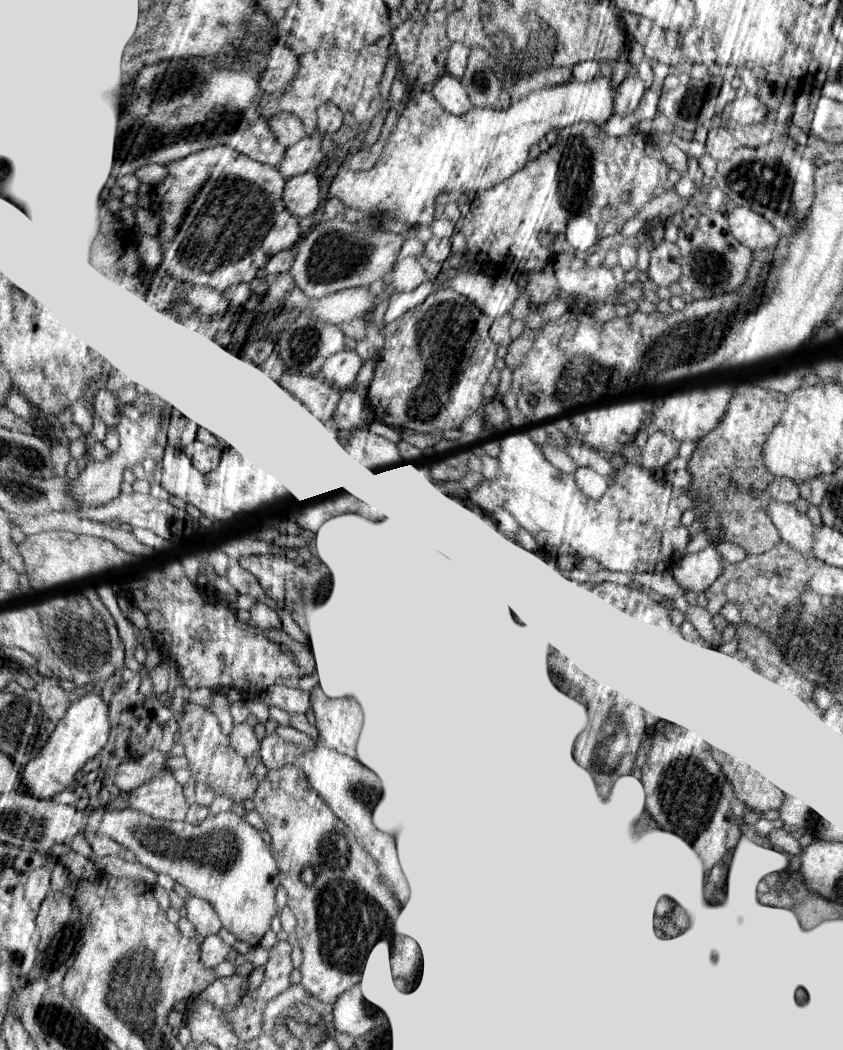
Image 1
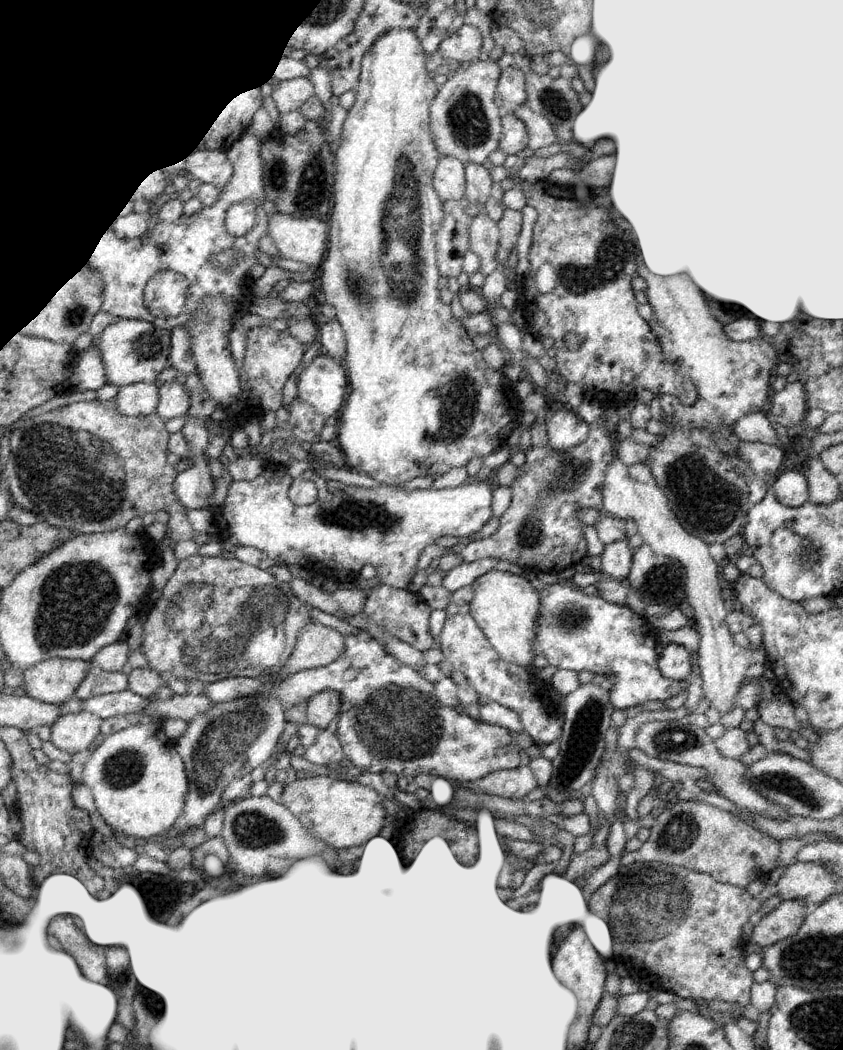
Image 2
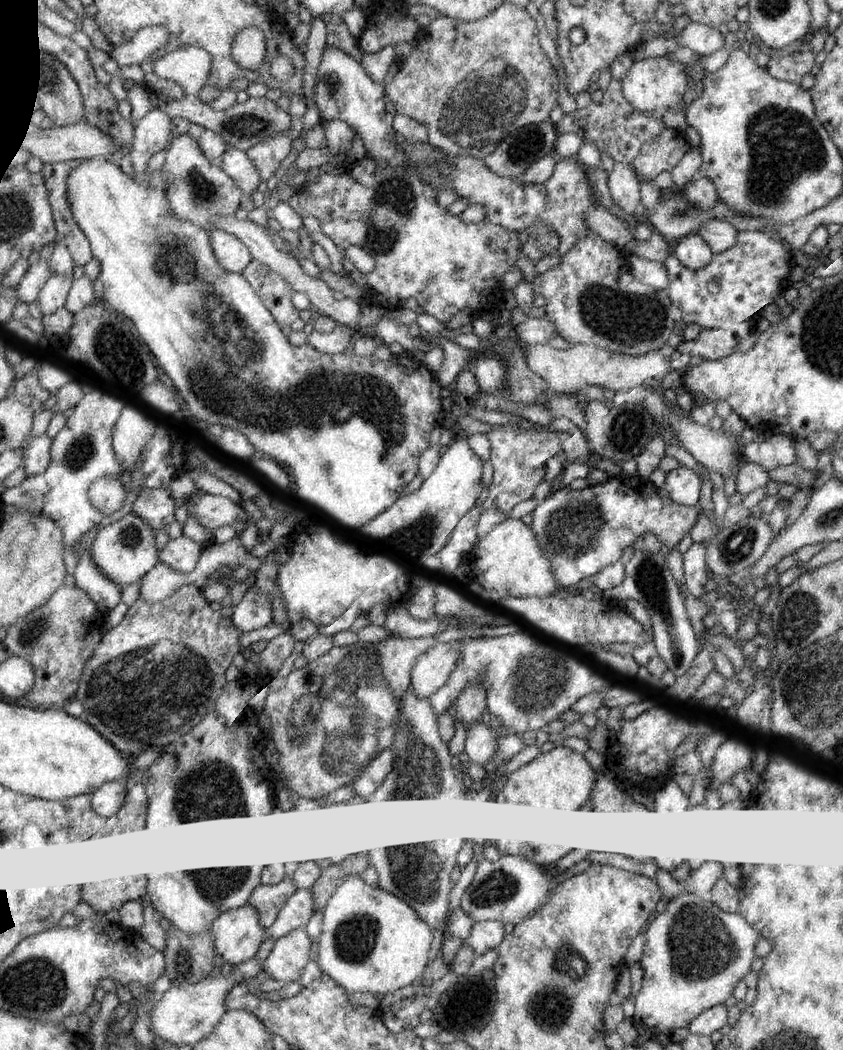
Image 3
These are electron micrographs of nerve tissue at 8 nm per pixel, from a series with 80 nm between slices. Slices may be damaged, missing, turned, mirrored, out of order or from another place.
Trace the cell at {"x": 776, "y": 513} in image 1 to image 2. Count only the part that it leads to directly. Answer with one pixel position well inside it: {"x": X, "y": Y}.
{"x": 173, "y": 400}

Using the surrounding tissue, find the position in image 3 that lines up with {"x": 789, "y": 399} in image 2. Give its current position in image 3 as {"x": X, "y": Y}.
{"x": 629, "y": 188}

